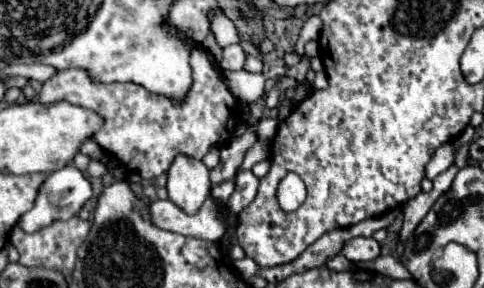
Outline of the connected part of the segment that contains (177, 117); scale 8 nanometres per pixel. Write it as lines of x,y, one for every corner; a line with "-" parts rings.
178,33
178,37
190,51
194,79
188,95
180,103
174,103
174,99
166,95
150,93
136,83
98,83
86,69
66,69
56,73
42,85
38,101
42,105
66,101
98,113
104,119
104,125
94,133
94,141
130,171
138,171
144,179
166,173
176,155
202,159
210,147
220,147
230,139
232,129
238,123
238,111
230,105
234,95
228,91
220,71
210,63
208,53
184,35

